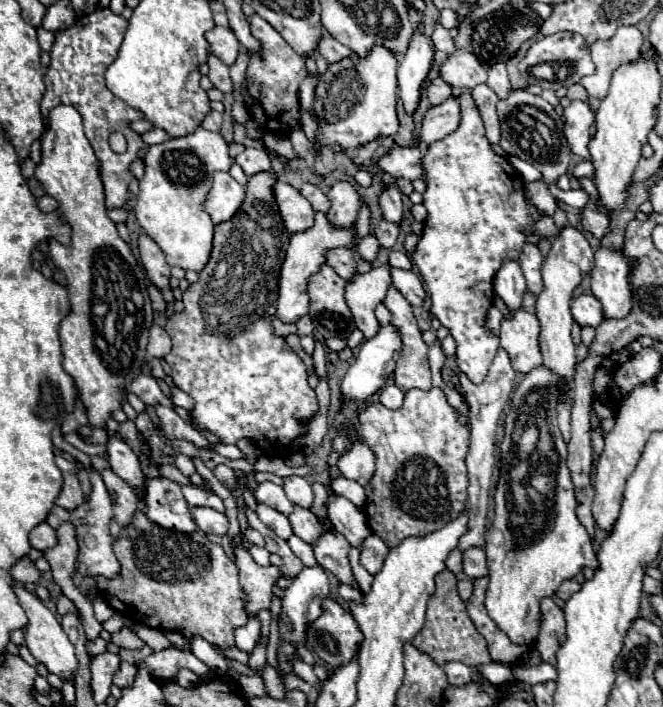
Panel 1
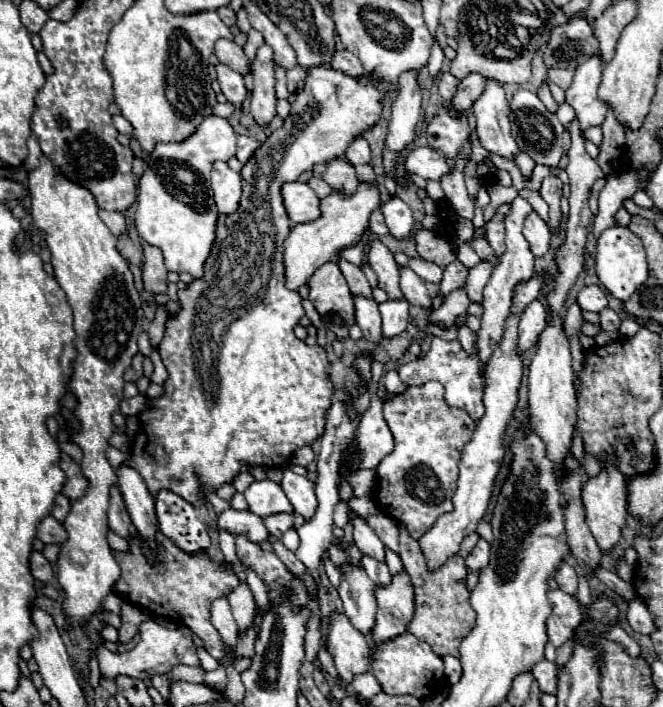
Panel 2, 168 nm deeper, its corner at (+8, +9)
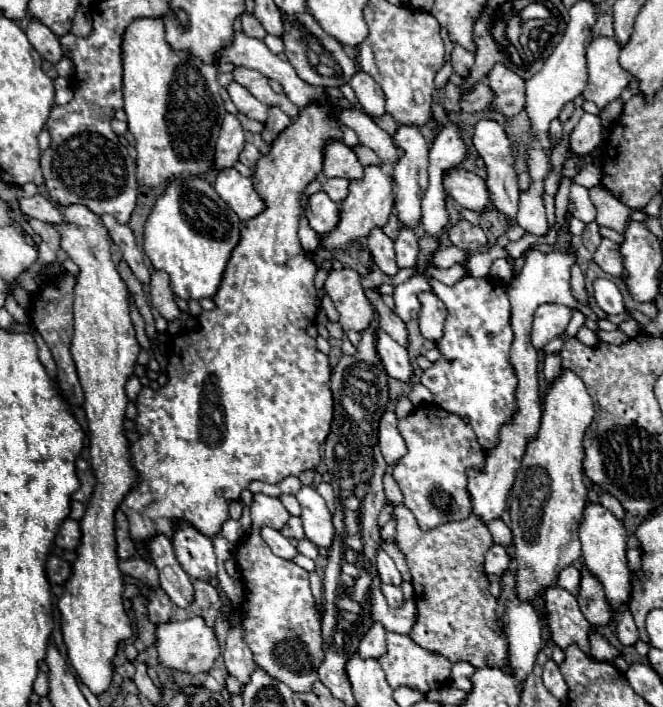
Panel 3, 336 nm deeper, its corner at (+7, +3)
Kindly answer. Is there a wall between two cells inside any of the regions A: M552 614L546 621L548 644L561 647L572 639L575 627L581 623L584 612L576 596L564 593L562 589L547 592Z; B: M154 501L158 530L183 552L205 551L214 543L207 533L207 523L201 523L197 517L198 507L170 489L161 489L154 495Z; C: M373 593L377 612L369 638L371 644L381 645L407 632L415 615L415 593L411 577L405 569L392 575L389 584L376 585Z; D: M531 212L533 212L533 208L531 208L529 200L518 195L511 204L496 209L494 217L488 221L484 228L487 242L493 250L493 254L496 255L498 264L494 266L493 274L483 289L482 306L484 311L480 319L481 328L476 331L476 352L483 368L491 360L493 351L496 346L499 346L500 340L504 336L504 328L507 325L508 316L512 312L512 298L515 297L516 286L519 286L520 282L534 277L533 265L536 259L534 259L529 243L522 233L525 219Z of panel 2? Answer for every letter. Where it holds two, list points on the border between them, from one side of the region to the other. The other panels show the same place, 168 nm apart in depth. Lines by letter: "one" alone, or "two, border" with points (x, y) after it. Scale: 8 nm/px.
A: one
B: one
C: one
D: two, border (510, 204), (503, 220), (505, 227), (504, 249), (500, 260)

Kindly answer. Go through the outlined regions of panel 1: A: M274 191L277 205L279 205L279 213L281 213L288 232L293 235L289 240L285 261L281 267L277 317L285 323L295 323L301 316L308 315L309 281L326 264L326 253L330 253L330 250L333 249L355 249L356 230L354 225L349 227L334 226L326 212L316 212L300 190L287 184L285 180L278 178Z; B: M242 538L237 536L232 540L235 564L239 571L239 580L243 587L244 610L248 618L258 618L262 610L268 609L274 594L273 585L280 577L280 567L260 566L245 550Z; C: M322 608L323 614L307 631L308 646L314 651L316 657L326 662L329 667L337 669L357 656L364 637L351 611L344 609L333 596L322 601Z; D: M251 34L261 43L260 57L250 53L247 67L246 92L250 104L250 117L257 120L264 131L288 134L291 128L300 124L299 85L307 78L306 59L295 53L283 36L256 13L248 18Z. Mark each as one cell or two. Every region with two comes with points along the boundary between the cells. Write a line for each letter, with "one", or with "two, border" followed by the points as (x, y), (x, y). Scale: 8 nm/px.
A: two, border (316, 212), (310, 228), (296, 231), (292, 234)
B: one
C: one
D: one

